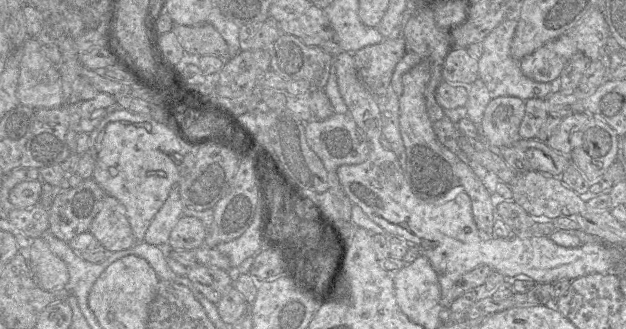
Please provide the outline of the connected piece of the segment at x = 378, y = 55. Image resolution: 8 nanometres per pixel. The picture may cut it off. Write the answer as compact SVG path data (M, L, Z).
M394 36L353 53L357 77L375 97L387 92L395 66L405 51L404 37Z

